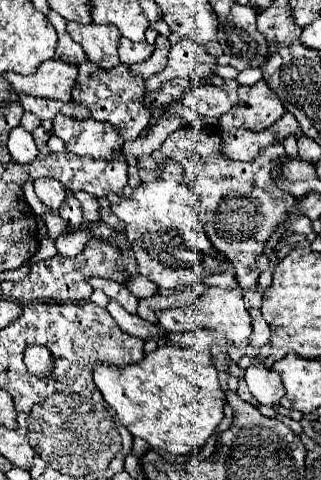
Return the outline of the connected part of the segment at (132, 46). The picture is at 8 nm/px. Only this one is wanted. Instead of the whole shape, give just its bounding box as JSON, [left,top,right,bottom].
[119,37,153,65]

